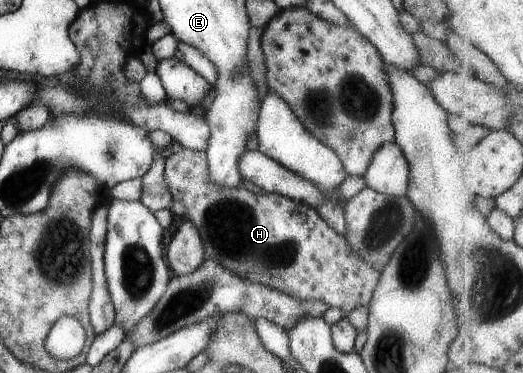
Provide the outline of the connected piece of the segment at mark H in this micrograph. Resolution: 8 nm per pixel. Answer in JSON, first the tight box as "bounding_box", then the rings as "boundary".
{"bounding_box":[165,146,382,314],"boundary":[[[179,146],[174,149],[173,153],[165,159],[165,179],[173,196],[174,201],[181,202],[186,206],[186,218],[190,220],[198,232],[200,232],[200,238],[204,242],[204,250],[206,257],[212,260],[218,260],[224,268],[228,268],[230,272],[236,272],[238,276],[246,278],[246,280],[254,280],[256,284],[266,284],[270,288],[276,288],[282,292],[288,292],[290,296],[296,296],[301,300],[320,300],[324,304],[328,304],[330,307],[340,308],[344,311],[344,314],[352,312],[354,308],[360,308],[360,306],[369,306],[370,300],[372,300],[372,294],[374,294],[374,288],[380,280],[380,274],[382,272],[379,269],[374,268],[372,264],[364,262],[346,242],[346,238],[334,231],[320,216],[320,213],[315,208],[310,208],[306,204],[296,202],[295,200],[280,196],[276,193],[260,193],[256,194],[250,192],[244,186],[238,188],[226,188],[226,186],[220,186],[220,184],[214,184],[208,179],[208,158],[206,149],[203,150],[192,150],[186,147]]]}

